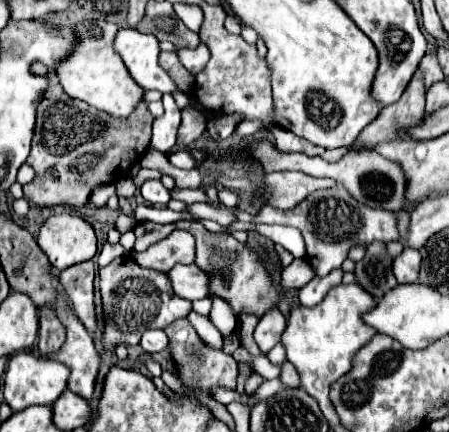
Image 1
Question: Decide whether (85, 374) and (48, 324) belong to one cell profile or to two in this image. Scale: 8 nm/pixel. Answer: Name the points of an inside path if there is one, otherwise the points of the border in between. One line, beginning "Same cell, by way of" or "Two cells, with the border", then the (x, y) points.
Two cells, with the border (40, 354), (54, 353), (66, 341), (66, 327), (59, 321), (54, 310)

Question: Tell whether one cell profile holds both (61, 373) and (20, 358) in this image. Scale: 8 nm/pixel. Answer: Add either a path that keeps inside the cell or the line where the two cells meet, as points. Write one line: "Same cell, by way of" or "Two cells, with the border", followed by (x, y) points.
Same cell, by way of (41, 367)

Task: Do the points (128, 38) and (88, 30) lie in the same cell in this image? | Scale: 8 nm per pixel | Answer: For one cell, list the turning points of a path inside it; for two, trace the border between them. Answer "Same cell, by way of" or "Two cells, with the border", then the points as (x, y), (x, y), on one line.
Two cells, with the border (120, 28), (117, 31), (114, 42), (112, 42), (112, 48), (121, 56), (131, 77), (146, 90)

